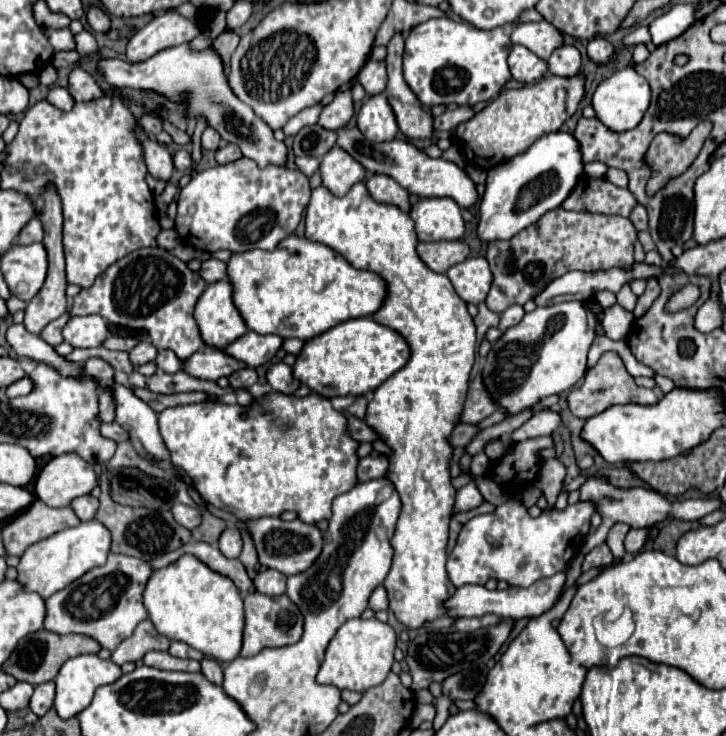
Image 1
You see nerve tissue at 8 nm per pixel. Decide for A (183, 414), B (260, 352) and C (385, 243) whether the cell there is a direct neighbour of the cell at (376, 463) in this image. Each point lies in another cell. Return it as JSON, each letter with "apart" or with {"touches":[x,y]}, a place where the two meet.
{"A":{"touches":[356,470]},"B":"apart","C":{"touches":[389,465]}}

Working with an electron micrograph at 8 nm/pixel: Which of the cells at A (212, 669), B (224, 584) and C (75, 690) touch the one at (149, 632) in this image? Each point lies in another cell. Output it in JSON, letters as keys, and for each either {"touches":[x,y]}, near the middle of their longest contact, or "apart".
{"A":"apart","B":{"touches":[157,630]},"C":{"touches":[115,662]}}

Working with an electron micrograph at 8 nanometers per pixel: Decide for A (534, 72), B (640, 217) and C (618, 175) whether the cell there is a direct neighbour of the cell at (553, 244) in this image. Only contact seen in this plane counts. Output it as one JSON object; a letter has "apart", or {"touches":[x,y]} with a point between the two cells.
{"A":"apart","B":{"touches":[633,224]},"C":"apart"}

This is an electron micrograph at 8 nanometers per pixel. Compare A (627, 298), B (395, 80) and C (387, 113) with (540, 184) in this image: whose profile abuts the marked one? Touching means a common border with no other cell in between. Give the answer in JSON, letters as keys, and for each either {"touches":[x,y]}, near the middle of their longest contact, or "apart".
{"A":"apart","B":"apart","C":"apart"}

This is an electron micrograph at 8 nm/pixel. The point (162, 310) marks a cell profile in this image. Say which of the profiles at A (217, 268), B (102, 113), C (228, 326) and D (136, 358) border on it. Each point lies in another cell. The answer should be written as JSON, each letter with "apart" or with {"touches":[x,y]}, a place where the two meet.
{"A":{"touches":[202,277]},"B":{"touches":[116,261]},"C":{"touches":[196,321]},"D":{"touches":[152,343]}}

